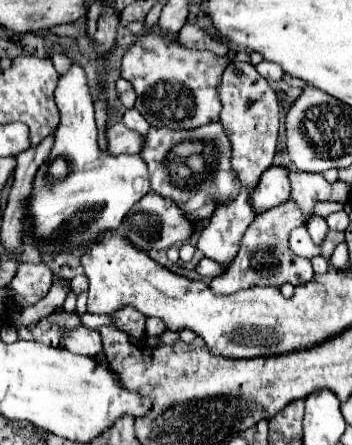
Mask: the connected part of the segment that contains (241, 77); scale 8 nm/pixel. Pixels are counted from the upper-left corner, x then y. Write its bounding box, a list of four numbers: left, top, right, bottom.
[218,62,280,188]

